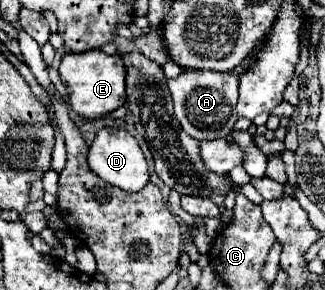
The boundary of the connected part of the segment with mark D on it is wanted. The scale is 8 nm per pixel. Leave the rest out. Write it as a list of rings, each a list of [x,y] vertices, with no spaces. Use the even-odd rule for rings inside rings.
[[[106,127],[106,129],[98,131],[98,135],[90,147],[88,165],[100,179],[104,179],[106,183],[120,187],[128,193],[140,191],[148,183],[148,177],[150,177],[148,163],[146,163],[146,157],[142,153],[138,141],[122,127]]]

